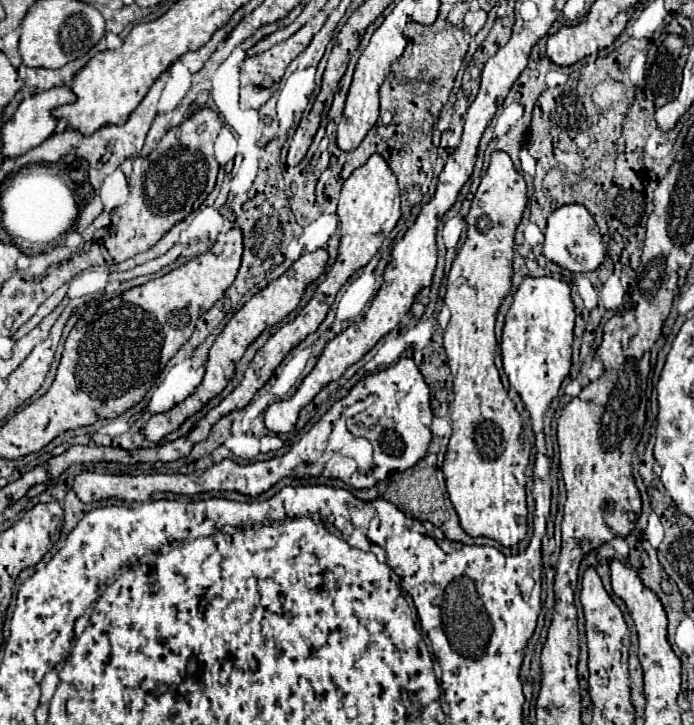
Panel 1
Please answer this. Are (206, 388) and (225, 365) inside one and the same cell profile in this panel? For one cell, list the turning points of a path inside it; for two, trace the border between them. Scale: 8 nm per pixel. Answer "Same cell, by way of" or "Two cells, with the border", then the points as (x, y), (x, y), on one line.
Same cell, by way of (220, 373), (216, 361), (224, 364)

